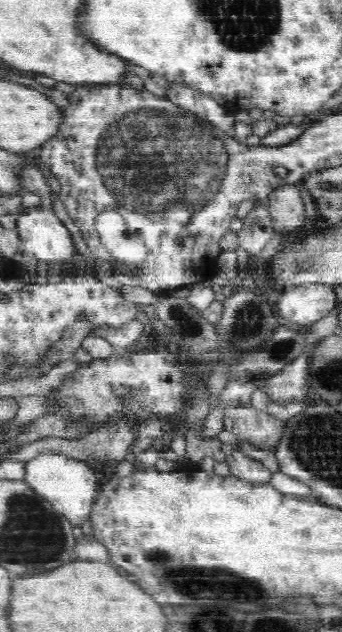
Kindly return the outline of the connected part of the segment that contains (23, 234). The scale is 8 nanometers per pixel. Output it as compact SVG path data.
M37 206L20 214L17 230L20 250L26 255L63 267L79 256L71 231L59 220L52 207Z

